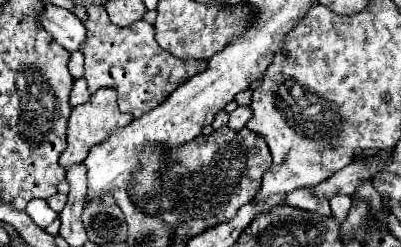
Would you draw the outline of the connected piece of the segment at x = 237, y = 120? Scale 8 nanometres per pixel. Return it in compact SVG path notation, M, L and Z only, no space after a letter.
M237 106L231 112L231 118L229 118L227 126L233 128L233 130L241 130L249 120L251 120L251 106Z

